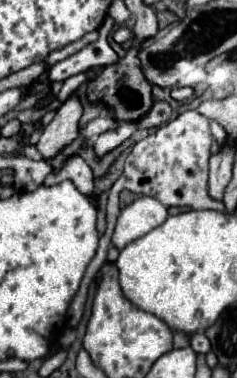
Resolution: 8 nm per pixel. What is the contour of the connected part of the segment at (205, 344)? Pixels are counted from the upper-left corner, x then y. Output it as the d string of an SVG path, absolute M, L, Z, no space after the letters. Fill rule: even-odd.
M196 332L196 334L190 338L190 346L192 346L194 352L198 352L198 354L208 354L208 352L210 352L210 340L204 336L204 332Z

